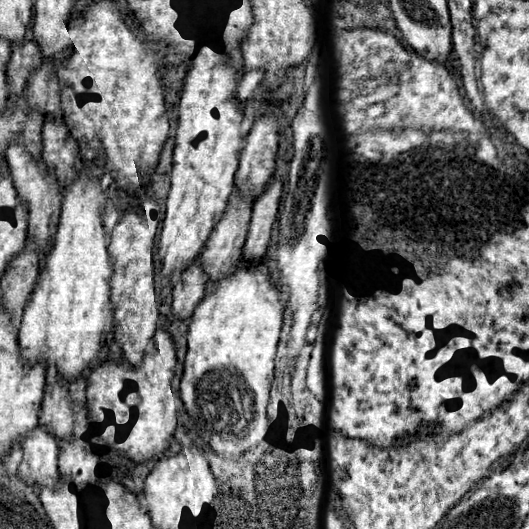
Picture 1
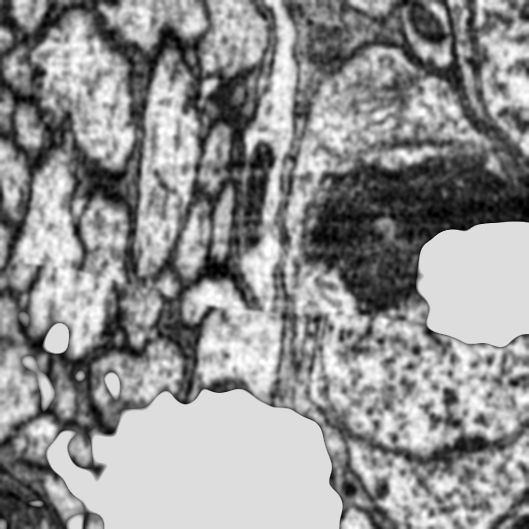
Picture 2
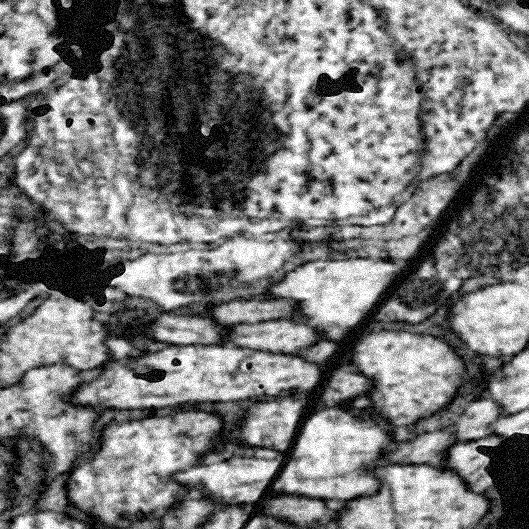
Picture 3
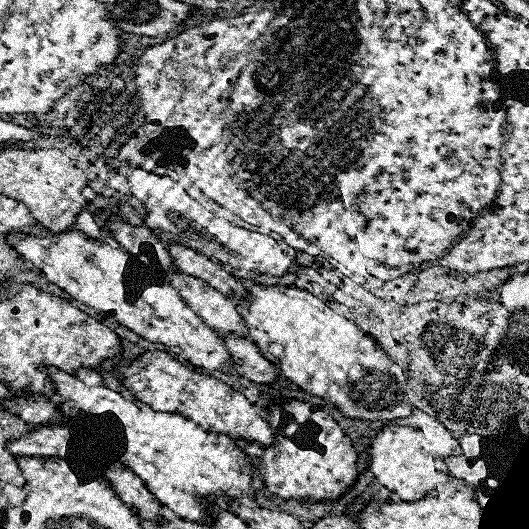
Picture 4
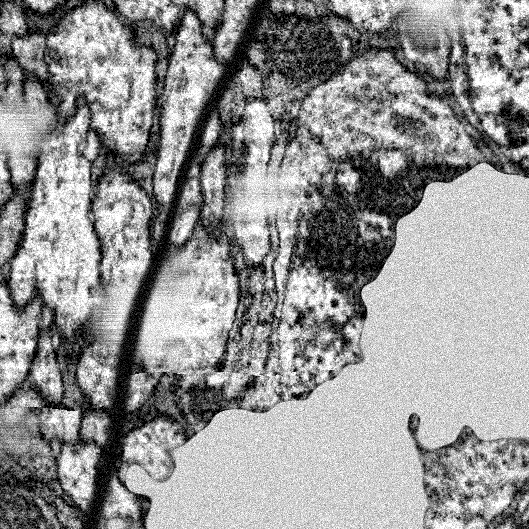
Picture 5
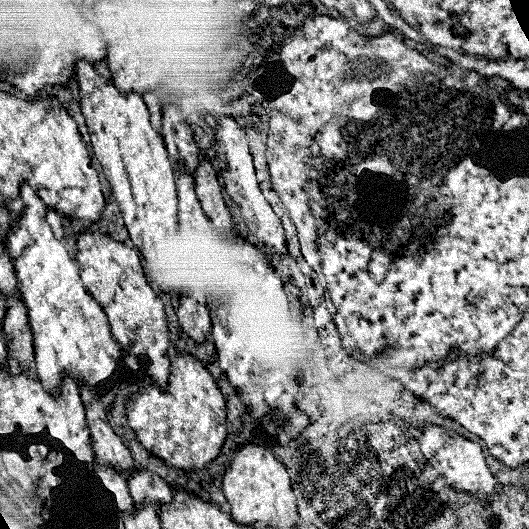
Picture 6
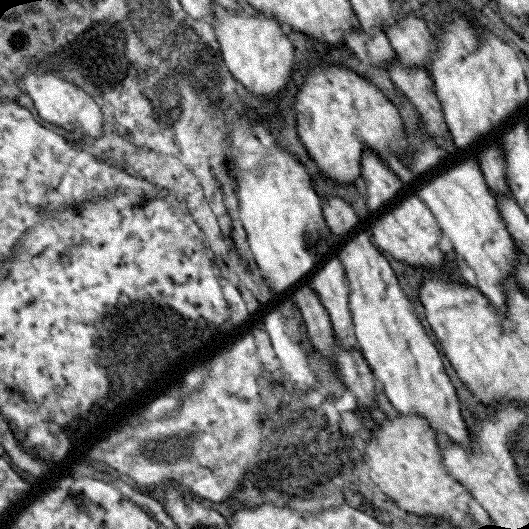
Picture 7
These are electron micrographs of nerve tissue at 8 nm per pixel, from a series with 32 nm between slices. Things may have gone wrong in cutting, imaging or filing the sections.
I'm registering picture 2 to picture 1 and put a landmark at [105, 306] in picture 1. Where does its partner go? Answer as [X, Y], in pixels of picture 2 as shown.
[109, 296]

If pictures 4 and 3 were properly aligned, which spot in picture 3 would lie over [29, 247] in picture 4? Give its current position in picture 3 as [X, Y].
[80, 396]

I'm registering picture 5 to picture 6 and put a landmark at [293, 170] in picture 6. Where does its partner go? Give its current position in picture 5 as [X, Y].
[301, 187]

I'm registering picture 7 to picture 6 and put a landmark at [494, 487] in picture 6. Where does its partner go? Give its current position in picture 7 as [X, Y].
[21, 76]

